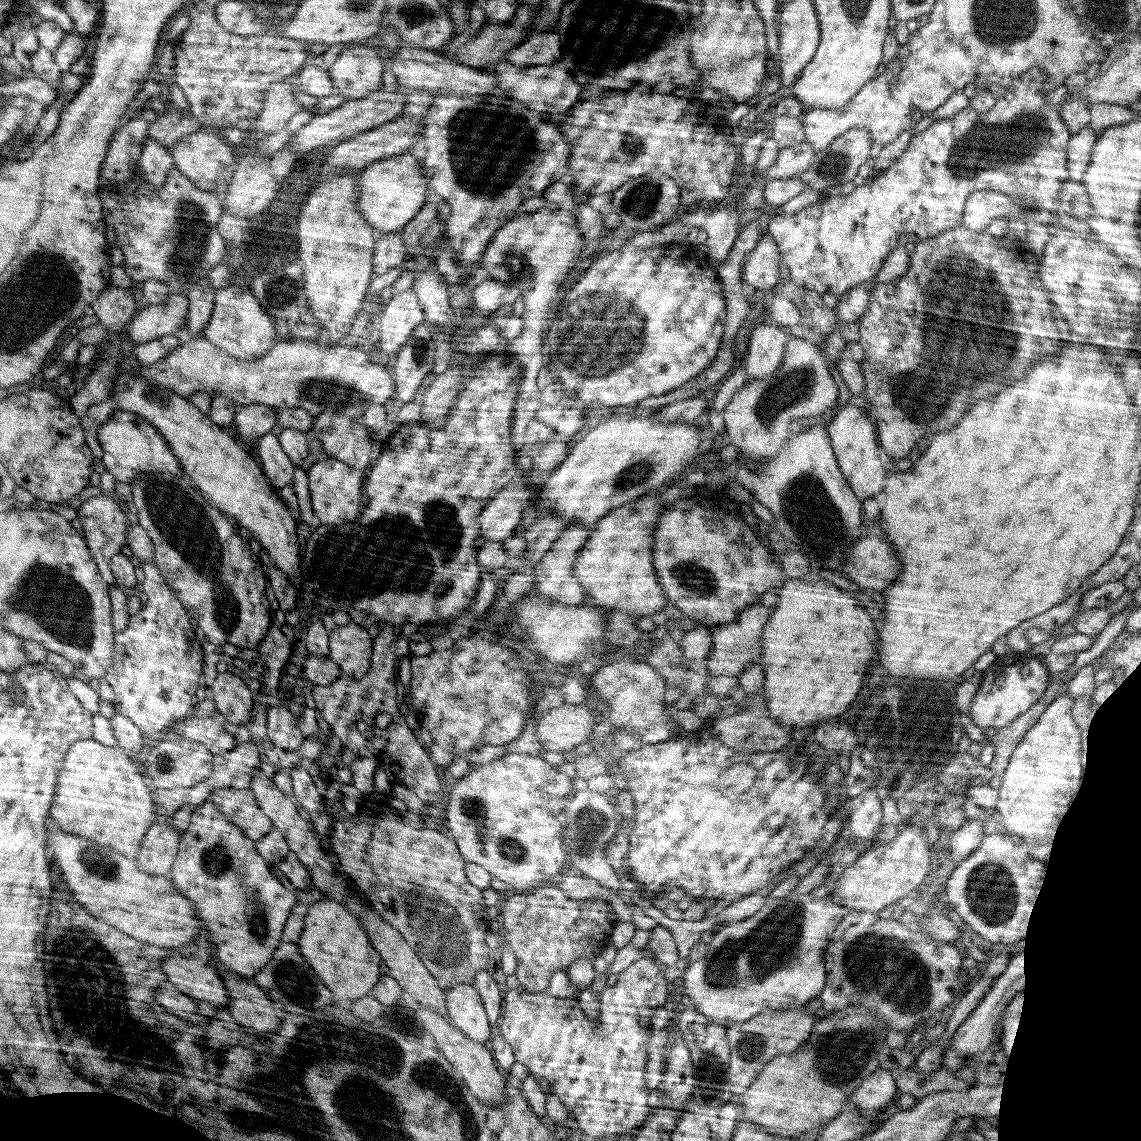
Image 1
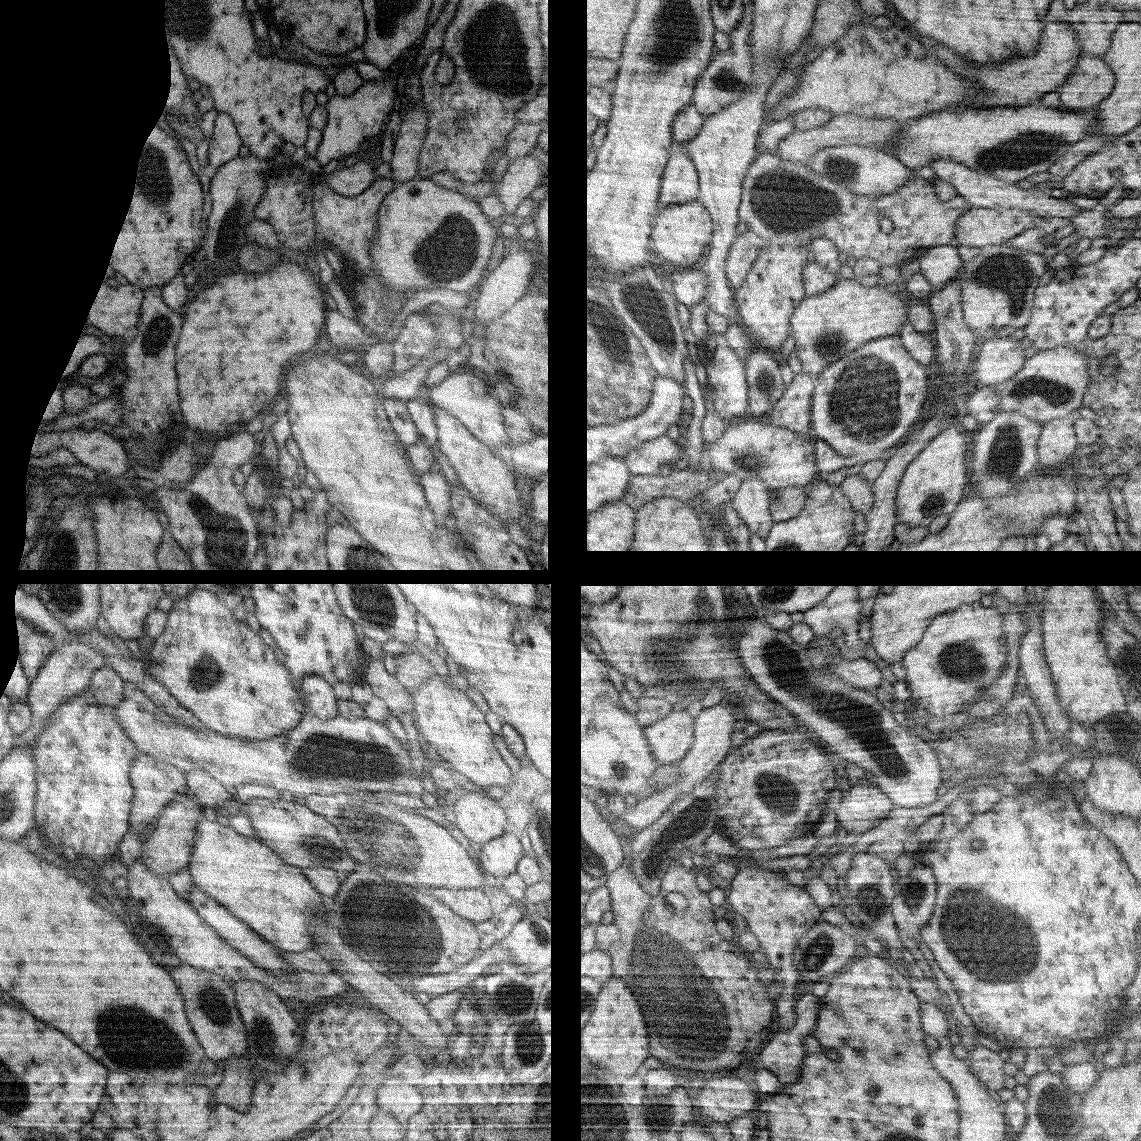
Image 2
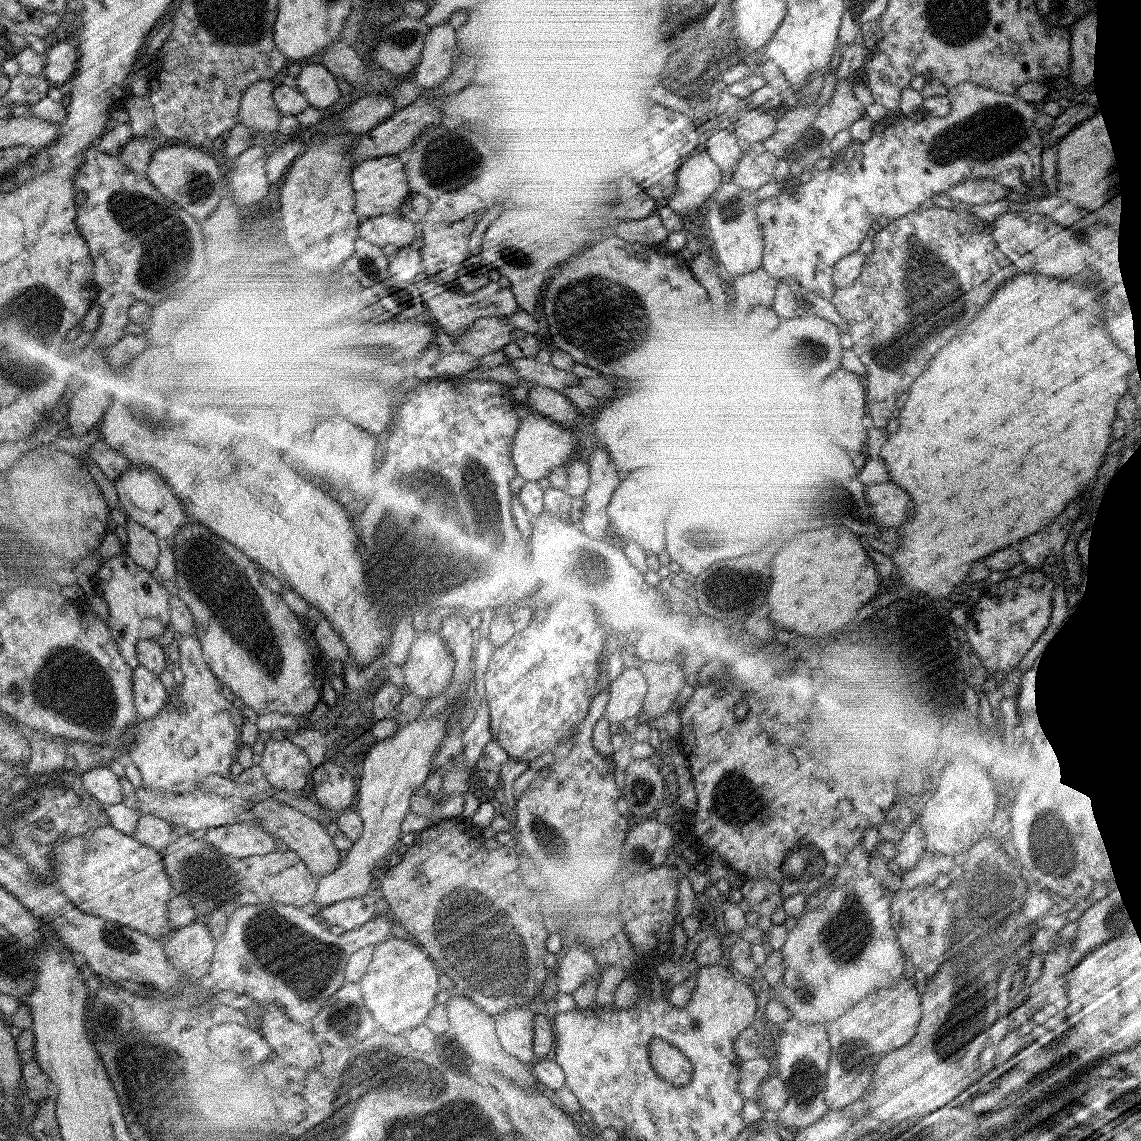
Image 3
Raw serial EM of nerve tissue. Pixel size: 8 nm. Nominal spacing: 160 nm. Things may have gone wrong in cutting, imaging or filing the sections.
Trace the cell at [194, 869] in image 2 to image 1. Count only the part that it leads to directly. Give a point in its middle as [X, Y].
[101, 796]

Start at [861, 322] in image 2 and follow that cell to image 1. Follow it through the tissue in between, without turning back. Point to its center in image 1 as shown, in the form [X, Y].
[542, 250]

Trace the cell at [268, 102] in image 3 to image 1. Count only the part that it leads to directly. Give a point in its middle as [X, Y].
[280, 103]

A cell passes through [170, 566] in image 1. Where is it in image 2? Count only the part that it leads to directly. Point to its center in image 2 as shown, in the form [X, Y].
[454, 726]

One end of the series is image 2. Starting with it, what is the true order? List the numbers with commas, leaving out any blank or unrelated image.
2, 3, 1

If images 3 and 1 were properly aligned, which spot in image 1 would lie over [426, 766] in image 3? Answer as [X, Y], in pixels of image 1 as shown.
[355, 730]

